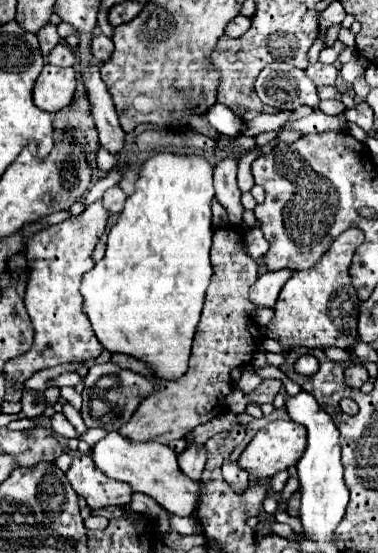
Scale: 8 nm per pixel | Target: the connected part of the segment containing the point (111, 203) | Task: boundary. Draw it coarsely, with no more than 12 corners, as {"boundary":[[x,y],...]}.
{"boundary":[[119,186],[103,194],[109,214],[119,214],[127,194]]}

